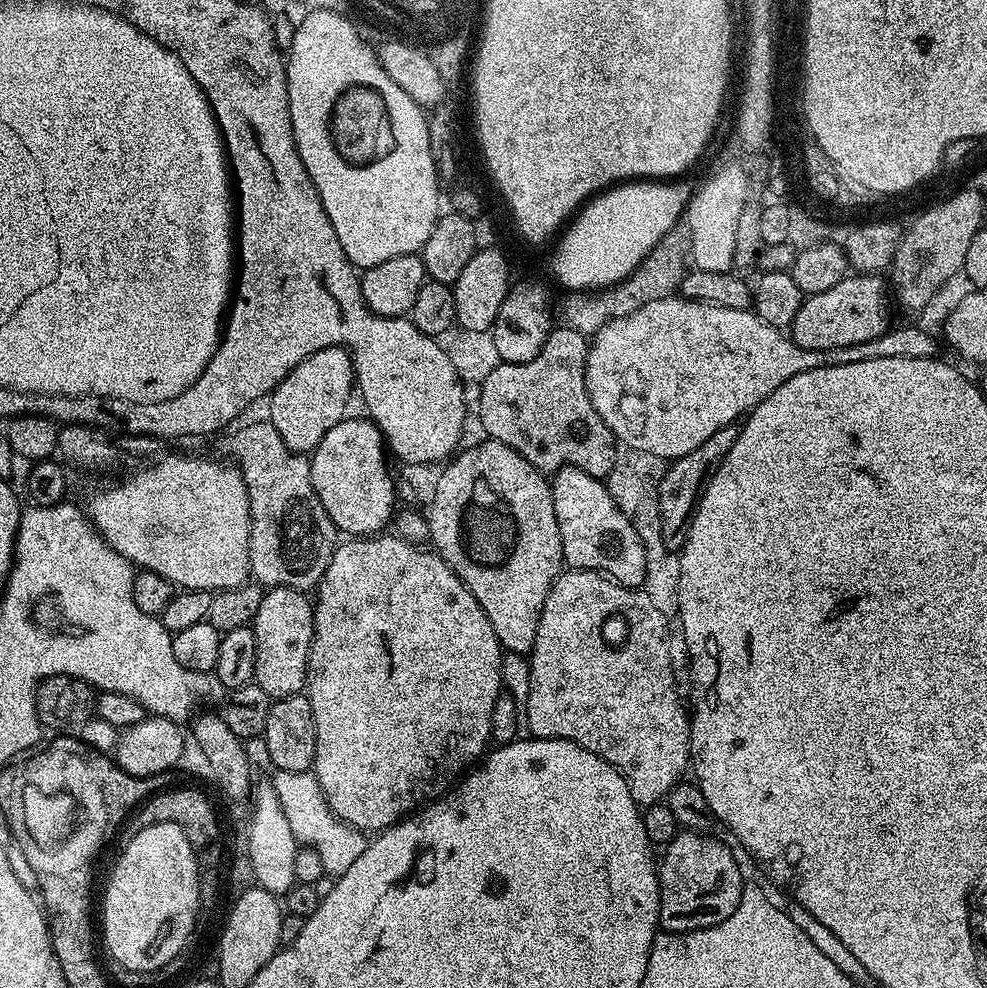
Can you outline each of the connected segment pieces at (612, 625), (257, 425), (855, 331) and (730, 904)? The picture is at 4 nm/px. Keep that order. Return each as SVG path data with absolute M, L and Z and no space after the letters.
M564 570L560 577L550 586L550 594L546 594L546 602L542 606L542 614L538 618L538 634L534 638L534 646L530 653L530 694L528 702L523 709L522 716L526 721L533 737L542 740L569 740L586 750L590 754L598 754L610 766L614 766L624 775L624 781L637 805L647 806L659 804L667 797L668 793L685 779L684 771L690 768L690 716L680 705L680 692L676 689L678 677L671 670L670 643L668 644L668 631L670 625L666 623L663 614L650 602L644 591L635 588L623 588L615 580L598 572L583 570Z
M264 418L238 429L233 436L226 437L224 448L233 456L232 460L238 465L248 491L251 575L268 588L297 588L303 593L315 589L324 576L326 566L336 549L338 529L326 514L314 490L309 457L290 451L286 442L282 442L282 434L278 434L272 423Z
M849 274L842 282L838 282L838 286L830 286L830 290L822 290L822 294L807 297L792 323L790 329L792 341L799 348L806 350L830 350L838 346L854 346L862 342L870 342L887 332L890 327L890 321L888 321L890 288L880 279L881 277L876 274Z
M681 830L677 832L676 836L674 839L670 841L670 843L663 845L662 852L664 852L664 857L659 857L658 860L658 875L660 878L660 923L659 927L663 929L665 932L693 932L694 930L706 930L710 926L718 926L718 922L726 922L726 918L730 918L730 914L734 914L734 910L738 906L738 902L742 898L742 894L744 893L744 889L746 887L746 880L742 876L742 874L739 873L739 864L740 860L737 859L737 857L732 857L732 852L730 849L727 848L726 845L723 844L722 841L720 840L715 840L714 837L708 836L712 834L705 834L703 831L700 830Z

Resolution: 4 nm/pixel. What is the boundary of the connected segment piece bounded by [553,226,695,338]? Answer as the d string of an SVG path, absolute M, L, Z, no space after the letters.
M687 226L674 227L660 240L651 256L646 257L621 283L592 293L573 293L567 295L567 299L561 304L559 301L553 315L553 323L557 327L576 330L585 338L590 338L610 321L632 314L647 302L673 295L691 269L694 253L693 231Z

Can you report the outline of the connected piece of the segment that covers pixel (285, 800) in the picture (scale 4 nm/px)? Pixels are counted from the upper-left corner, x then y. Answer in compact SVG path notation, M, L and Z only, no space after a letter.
M311 771L276 772L271 783L277 792L278 802L285 812L293 836L303 847L312 848L322 860L325 873L339 874L350 870L354 858L366 850L369 837L358 828L352 828L344 820L339 820L330 810L326 798L322 794L320 784Z

